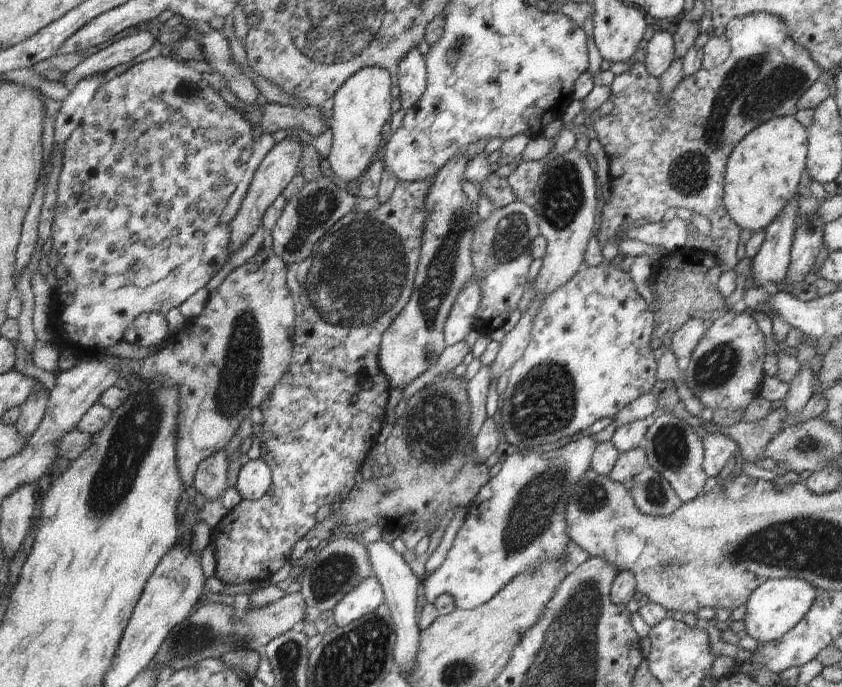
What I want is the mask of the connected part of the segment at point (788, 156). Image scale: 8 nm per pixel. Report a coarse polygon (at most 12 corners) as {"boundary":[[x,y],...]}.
{"boundary":[[758,125],[729,155],[724,206],[761,234],[799,192],[808,133]]}

